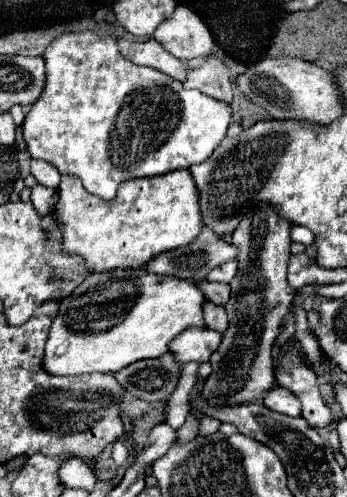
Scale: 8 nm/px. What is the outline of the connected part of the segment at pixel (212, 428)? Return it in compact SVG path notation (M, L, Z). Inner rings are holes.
M197 411L197 415L201 417L201 427L199 427L199 435L201 437L207 437L207 435L213 435L213 433L217 433L219 431L219 421L217 419L213 419L213 417L207 417L207 415L203 415L203 413L199 413Z

